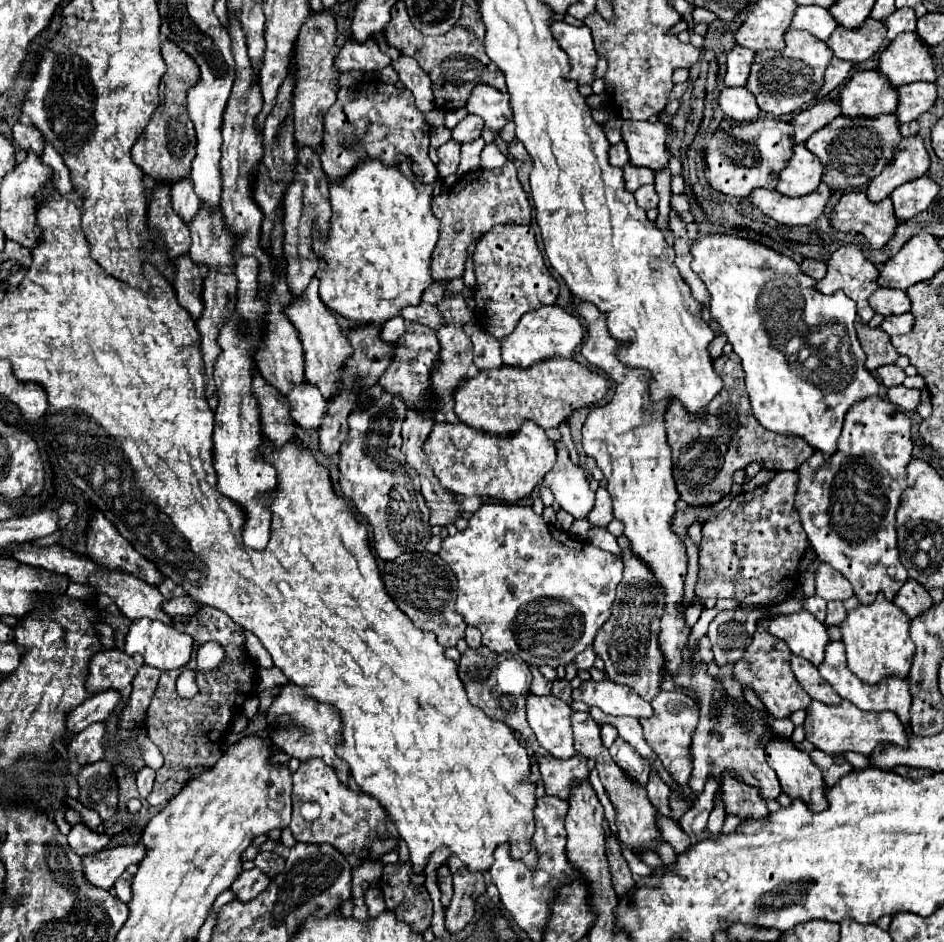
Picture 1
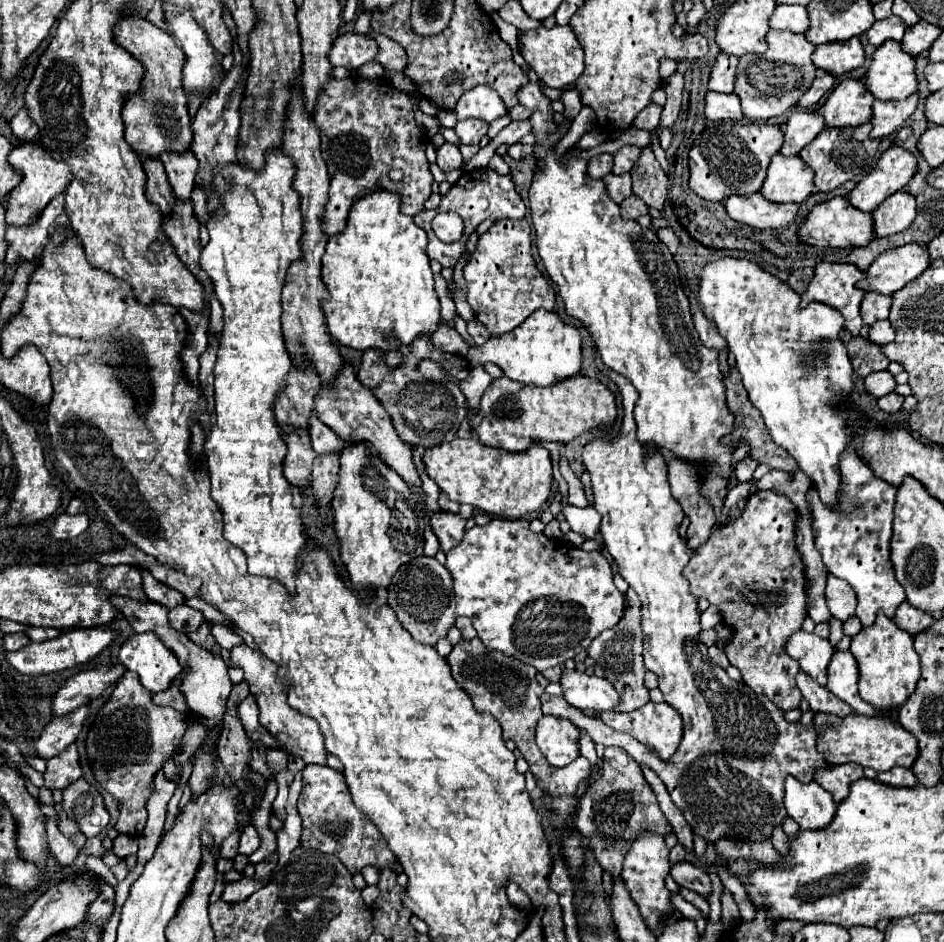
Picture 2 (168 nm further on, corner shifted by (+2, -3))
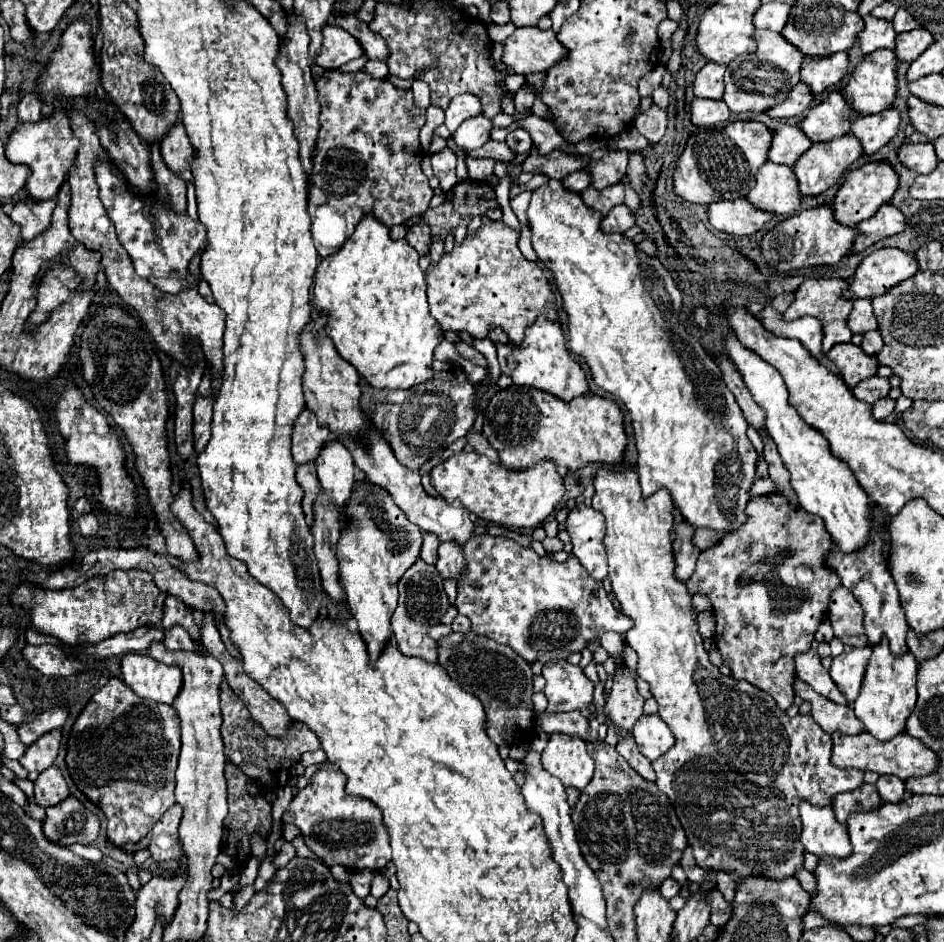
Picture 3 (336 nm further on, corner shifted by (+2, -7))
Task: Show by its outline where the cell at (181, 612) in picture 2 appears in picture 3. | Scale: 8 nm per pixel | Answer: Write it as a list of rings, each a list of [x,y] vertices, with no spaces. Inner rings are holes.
[[[175,625],[175,627],[167,629],[167,635],[165,635],[163,643],[165,643],[167,649],[193,651],[193,639],[191,639],[191,635],[187,633],[187,629],[181,627],[181,625]]]

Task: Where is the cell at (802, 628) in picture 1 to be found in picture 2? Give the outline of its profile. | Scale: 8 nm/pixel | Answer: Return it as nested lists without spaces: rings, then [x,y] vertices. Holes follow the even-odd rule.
[[[801,629],[787,641],[787,653],[799,663],[801,671],[821,685],[827,683],[827,665],[833,655],[833,647],[827,639]]]

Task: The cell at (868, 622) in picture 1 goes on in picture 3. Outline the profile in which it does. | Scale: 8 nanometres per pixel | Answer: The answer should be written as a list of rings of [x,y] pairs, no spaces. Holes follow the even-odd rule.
[[[881,639],[881,643],[877,645],[871,645],[871,659],[867,665],[861,693],[855,699],[853,709],[855,715],[863,721],[865,729],[879,741],[887,741],[905,731],[905,721],[911,715],[917,701],[915,675],[917,675],[917,661],[911,655],[911,651],[895,655],[891,653],[887,639]]]

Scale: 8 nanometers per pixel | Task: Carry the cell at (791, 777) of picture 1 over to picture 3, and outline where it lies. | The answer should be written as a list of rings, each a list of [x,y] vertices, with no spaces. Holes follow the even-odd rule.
[[[803,801],[799,803],[799,813],[803,821],[801,843],[809,853],[817,857],[847,857],[851,853],[847,827],[835,819],[831,807],[815,807]]]

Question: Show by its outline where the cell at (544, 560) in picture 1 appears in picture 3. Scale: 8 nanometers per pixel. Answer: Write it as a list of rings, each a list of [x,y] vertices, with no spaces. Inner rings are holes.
[[[473,535],[471,543],[463,547],[463,557],[467,559],[467,567],[463,569],[463,583],[457,585],[457,611],[471,619],[471,629],[475,633],[495,639],[499,645],[509,645],[527,663],[539,661],[541,665],[547,665],[567,659],[571,653],[583,651],[601,631],[615,631],[623,635],[633,627],[633,619],[613,605],[603,583],[591,579],[575,557],[557,563],[551,555],[541,557],[531,547],[523,547],[509,537],[493,535]]]

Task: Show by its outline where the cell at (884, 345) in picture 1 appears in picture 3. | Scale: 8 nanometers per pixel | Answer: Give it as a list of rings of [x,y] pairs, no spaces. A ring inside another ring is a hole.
[[[841,343],[831,347],[827,359],[831,359],[837,365],[843,381],[849,387],[855,387],[859,381],[877,375],[879,369],[877,359],[873,355],[867,355],[861,347],[853,343]]]

